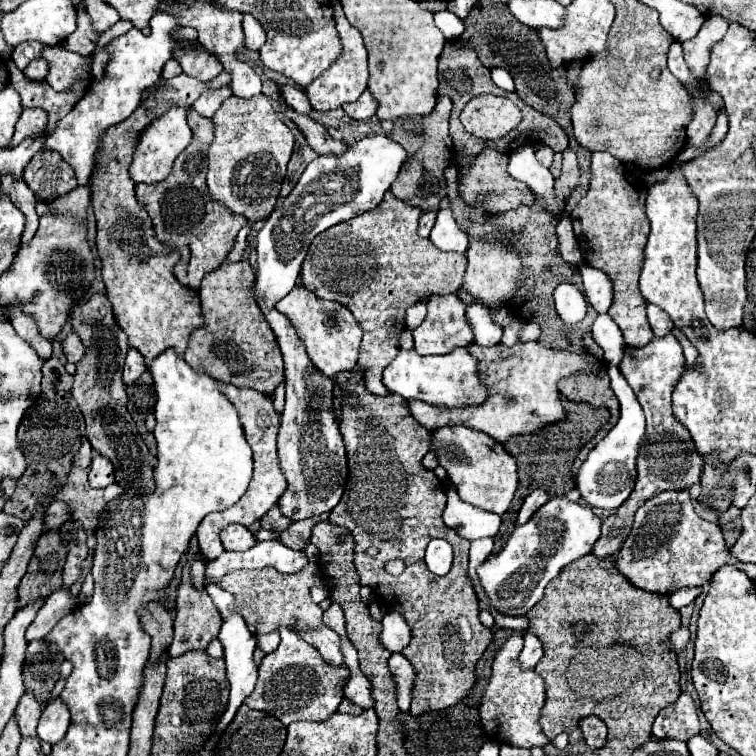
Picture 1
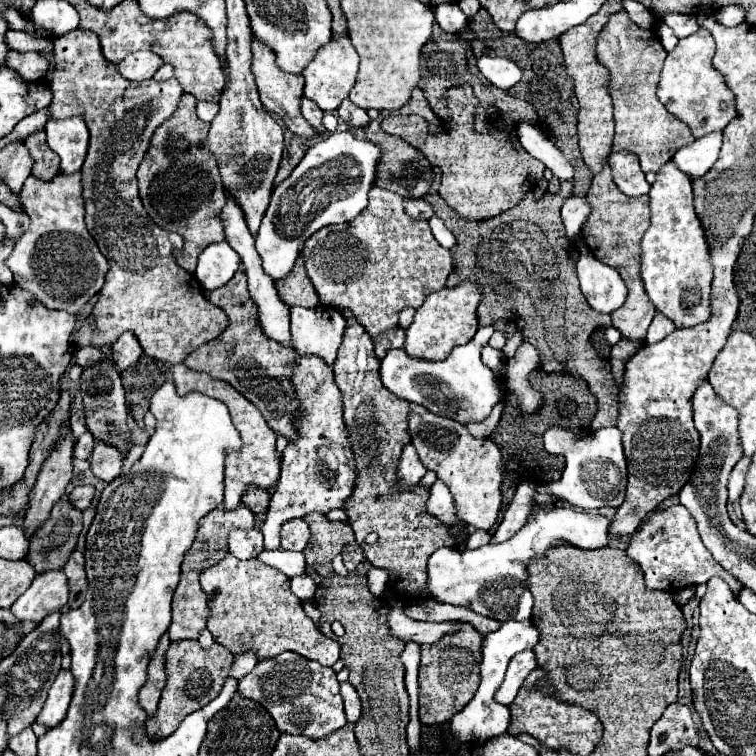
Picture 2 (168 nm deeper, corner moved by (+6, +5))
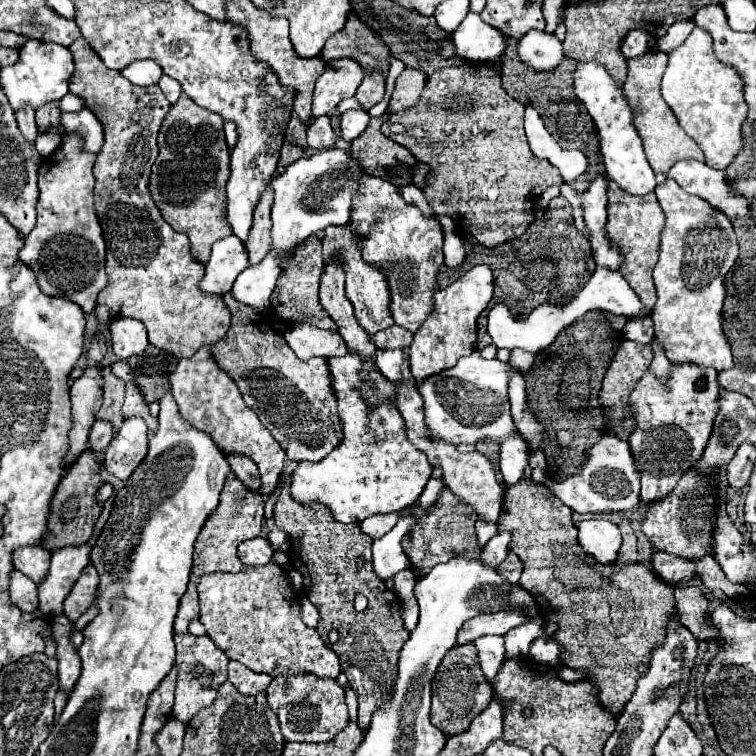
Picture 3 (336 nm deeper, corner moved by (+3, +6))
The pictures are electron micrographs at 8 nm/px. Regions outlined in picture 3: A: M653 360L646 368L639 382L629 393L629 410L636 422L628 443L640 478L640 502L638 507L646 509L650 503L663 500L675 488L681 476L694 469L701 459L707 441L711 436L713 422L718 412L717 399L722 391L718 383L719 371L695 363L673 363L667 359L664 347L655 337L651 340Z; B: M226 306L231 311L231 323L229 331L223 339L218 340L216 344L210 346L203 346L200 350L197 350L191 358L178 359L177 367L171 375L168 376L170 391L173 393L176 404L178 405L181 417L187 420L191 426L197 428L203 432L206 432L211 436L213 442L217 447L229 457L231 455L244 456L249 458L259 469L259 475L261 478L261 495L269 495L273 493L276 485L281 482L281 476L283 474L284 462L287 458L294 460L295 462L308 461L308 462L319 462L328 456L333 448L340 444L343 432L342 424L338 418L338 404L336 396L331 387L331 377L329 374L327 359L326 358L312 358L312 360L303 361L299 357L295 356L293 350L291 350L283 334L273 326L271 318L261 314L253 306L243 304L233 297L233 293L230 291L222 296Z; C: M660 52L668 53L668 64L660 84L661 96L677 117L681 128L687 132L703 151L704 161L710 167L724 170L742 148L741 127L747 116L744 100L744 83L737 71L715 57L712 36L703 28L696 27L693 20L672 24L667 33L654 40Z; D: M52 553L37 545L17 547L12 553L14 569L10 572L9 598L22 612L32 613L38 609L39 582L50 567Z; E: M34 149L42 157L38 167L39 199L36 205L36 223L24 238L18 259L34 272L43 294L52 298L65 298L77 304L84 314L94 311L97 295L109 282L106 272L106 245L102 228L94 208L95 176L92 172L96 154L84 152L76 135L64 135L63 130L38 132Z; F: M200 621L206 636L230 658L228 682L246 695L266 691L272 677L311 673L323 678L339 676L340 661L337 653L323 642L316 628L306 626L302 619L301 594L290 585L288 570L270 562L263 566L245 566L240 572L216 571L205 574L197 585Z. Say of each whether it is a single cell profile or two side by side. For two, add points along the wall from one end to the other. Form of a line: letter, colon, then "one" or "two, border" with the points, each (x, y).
A: two, border (670, 362), (669, 374), (664, 378), (655, 374), (650, 367)
B: two, border (211, 345), (210, 354), (214, 362), (234, 382), (242, 399), (288, 457)
C: two, border (695, 26), (681, 43), (667, 52)
D: two, border (14, 569), (22, 571), (38, 584)
E: two, border (64, 135), (56, 148), (43, 158)
F: two, border (230, 660), (240, 661), (254, 671), (272, 676)

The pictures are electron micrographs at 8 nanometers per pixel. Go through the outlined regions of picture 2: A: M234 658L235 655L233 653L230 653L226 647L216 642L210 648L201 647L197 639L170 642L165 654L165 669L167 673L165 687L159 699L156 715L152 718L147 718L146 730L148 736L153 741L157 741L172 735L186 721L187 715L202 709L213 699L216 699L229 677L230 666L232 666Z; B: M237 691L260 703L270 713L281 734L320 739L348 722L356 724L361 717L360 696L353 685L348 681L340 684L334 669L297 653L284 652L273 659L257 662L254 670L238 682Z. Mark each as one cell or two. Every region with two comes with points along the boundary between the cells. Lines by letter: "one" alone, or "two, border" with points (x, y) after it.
A: one
B: two, border (341, 684), (339, 692), (342, 697), (344, 714), (349, 721)

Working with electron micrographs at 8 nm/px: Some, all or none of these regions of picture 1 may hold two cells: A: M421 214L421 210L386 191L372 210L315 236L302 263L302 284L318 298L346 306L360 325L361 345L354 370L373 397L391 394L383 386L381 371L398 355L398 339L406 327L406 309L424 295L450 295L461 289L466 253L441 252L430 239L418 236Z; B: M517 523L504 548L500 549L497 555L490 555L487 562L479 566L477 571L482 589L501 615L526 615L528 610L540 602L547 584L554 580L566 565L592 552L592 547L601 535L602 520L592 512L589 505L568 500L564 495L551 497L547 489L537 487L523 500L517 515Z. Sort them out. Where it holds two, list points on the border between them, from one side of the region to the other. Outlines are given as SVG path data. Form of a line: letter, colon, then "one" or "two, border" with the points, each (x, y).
A: one
B: two, border (551, 497), (525, 522), (518, 524)

